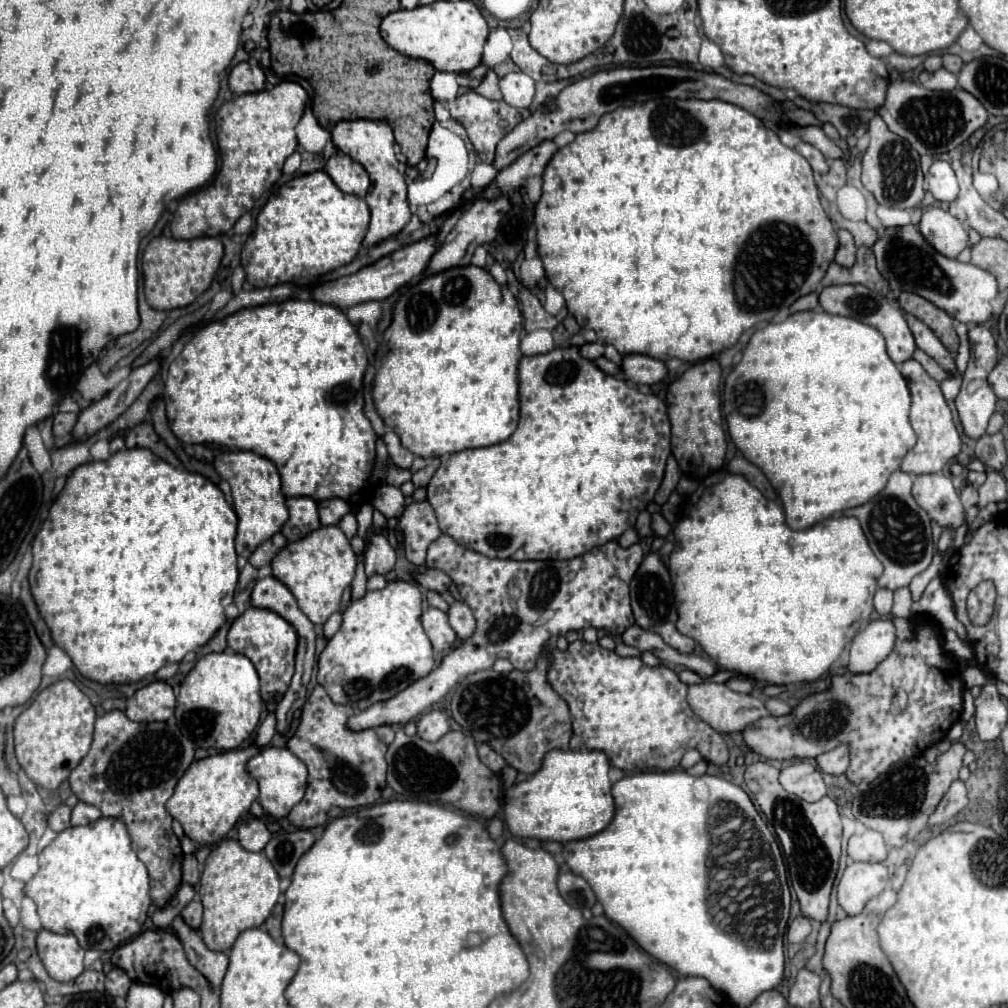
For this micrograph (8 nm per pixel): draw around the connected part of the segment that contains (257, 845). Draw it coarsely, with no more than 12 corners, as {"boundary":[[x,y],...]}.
{"boundary":[[259,818],[239,824],[239,844],[263,852],[271,832]]}

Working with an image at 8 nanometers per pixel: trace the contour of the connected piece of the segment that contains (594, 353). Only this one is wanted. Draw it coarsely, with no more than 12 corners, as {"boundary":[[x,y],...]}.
{"boundary":[[601,342],[583,344],[579,348],[581,356],[587,360],[595,360],[603,356]]}

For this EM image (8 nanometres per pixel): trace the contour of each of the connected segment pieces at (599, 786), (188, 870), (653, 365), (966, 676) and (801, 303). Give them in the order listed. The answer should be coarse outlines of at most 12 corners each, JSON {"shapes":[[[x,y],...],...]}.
{"shapes":[[[551,750],[505,792],[513,836],[569,842],[611,822],[609,756]],[[185,855],[183,882],[195,886],[200,878],[196,857]],[[627,354],[621,372],[633,384],[655,384],[667,368],[657,358]],[[967,666],[963,682],[967,688],[983,686],[985,678],[979,668]],[[811,292],[799,298],[791,312],[817,310],[819,294]]]}

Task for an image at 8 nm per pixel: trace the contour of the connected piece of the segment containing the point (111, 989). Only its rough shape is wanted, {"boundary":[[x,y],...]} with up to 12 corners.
{"boundary":[[121,968],[105,978],[111,996],[127,996],[131,978]]}

